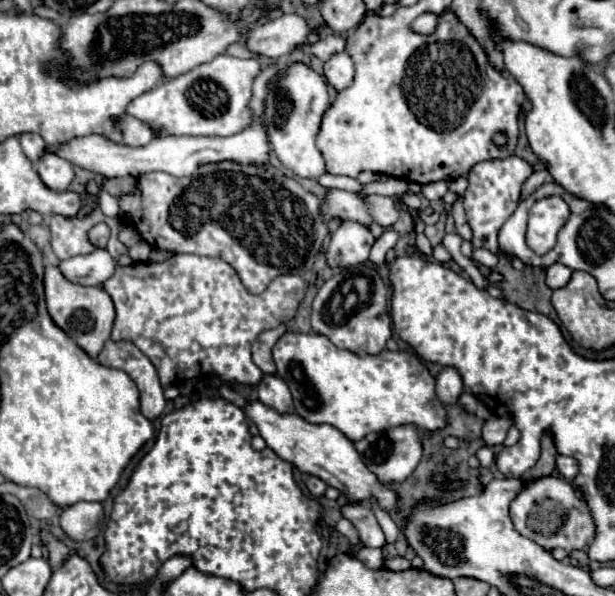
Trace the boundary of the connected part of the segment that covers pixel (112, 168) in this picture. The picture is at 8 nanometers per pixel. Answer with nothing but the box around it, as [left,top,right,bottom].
[45,63,281,179]

